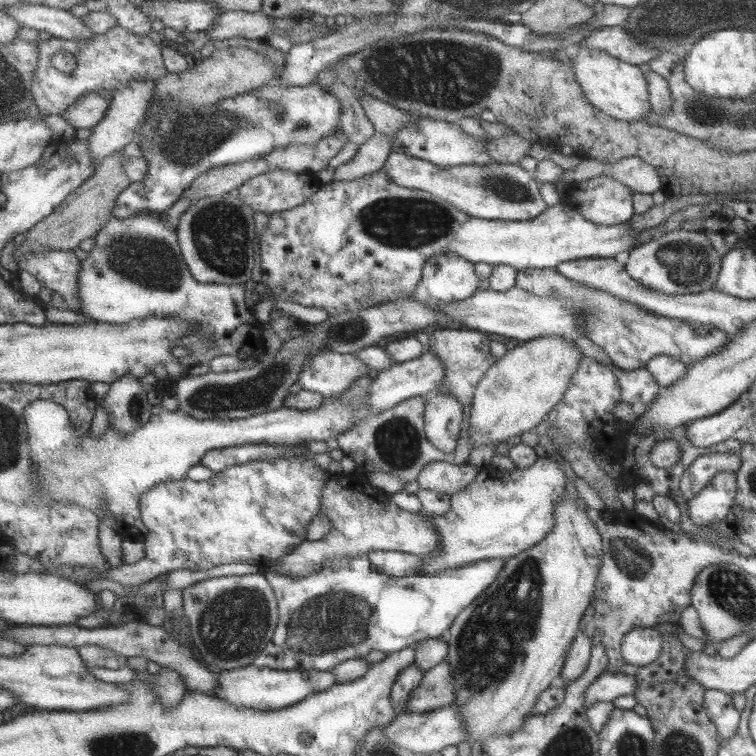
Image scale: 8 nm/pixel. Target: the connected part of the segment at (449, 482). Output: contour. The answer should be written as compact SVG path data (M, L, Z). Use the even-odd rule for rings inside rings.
M436 461L422 471L418 481L420 488L438 490L438 492L453 495L456 492L466 490L474 482L474 478L480 476L480 469L470 463L459 465Z

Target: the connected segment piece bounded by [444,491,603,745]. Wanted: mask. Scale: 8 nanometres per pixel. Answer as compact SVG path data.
M566 491L565 498L562 498L562 502L558 503L557 526L554 526L553 530L536 546L526 552L522 552L521 555L511 558L498 580L488 590L485 590L484 594L474 601L472 606L461 613L458 620L455 620L454 627L450 628L450 631L446 632L444 636L444 639L450 642L450 654L448 654L446 662L450 662L452 668L454 668L455 684L456 689L458 689L458 700L454 703L458 703L459 712L464 713L464 723L466 723L466 729L469 731L468 742L471 744L480 742L483 745L487 740L493 739L494 736L507 736L522 730L526 726L526 719L530 715L535 714L542 691L557 684L561 677L568 651L570 651L571 645L581 629L581 620L585 617L586 608L589 608L594 599L594 591L597 590L597 580L603 560L601 532L598 531L598 527L590 520L588 509L582 509L583 499L578 496L578 500L580 501L576 501L576 498L572 498Z

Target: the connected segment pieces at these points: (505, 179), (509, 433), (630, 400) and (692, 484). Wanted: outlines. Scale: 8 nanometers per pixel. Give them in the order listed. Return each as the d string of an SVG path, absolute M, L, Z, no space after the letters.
M393 152L383 171L390 173L401 186L430 192L478 218L532 220L549 208L539 192L539 183L534 173L530 173L522 164L501 164L493 161L489 166L462 165L445 170L432 162Z
M540 336L508 351L508 354L486 373L476 393L473 405L474 414L470 420L474 447L480 448L488 444L499 445L501 442L506 443L514 436L522 436L530 430L535 431L538 424L546 420L549 413L561 403L566 391L569 390L574 374L577 374L578 367L581 366L582 358L585 356L575 342L566 340L562 336Z
M609 364L614 374L620 382L622 402L630 405L638 404L638 402L650 406L653 398L658 395L659 384L652 378L648 368L642 367L638 370L624 370L619 366Z
M706 453L694 459L683 472L680 479L680 493L686 498L694 498L718 472L732 470L736 472L741 466L739 454Z

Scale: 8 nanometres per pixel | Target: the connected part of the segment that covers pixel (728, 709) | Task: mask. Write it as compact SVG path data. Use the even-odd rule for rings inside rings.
M707 689L703 695L702 705L716 725L719 738L730 741L737 734L741 711L734 706L732 696L726 692Z

